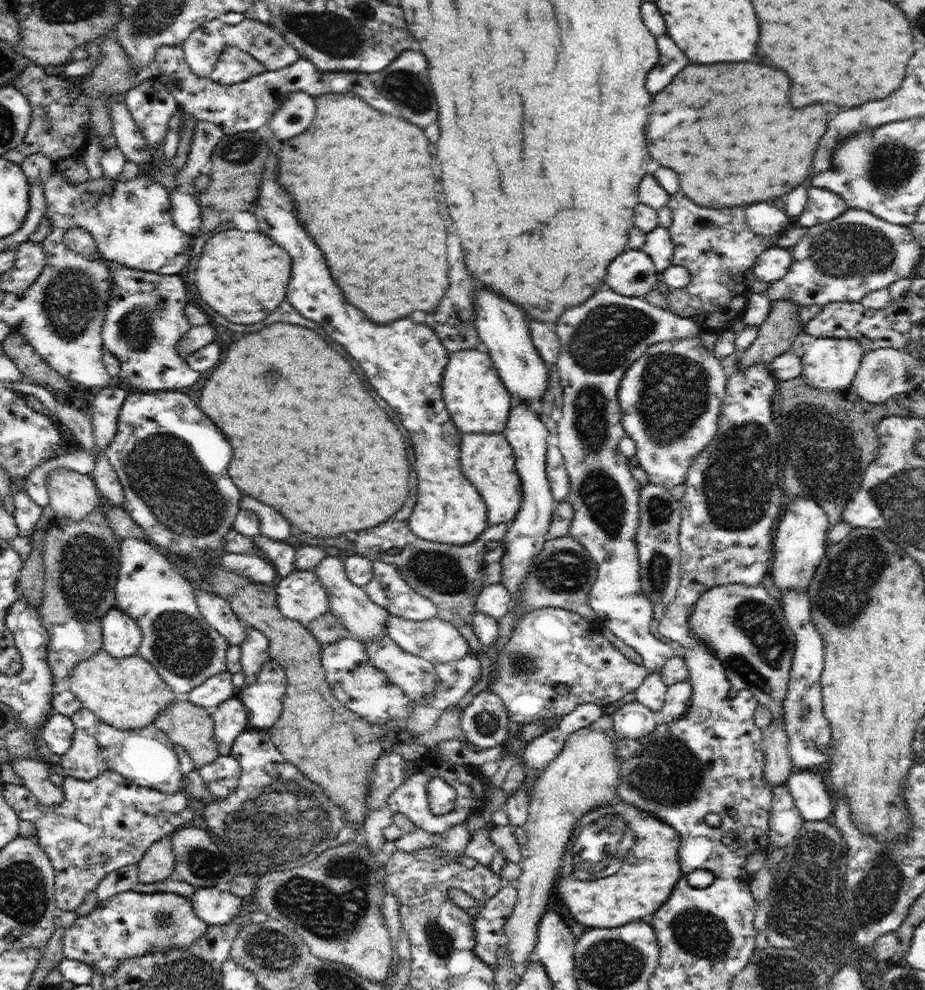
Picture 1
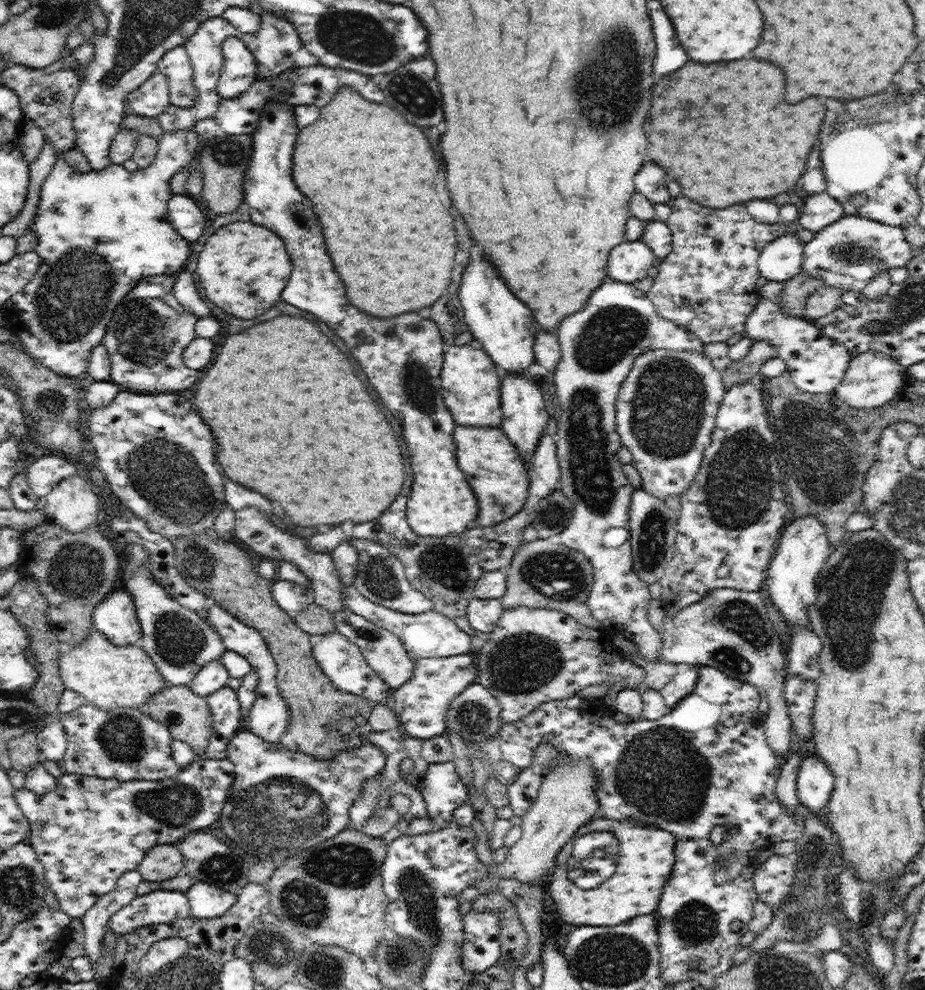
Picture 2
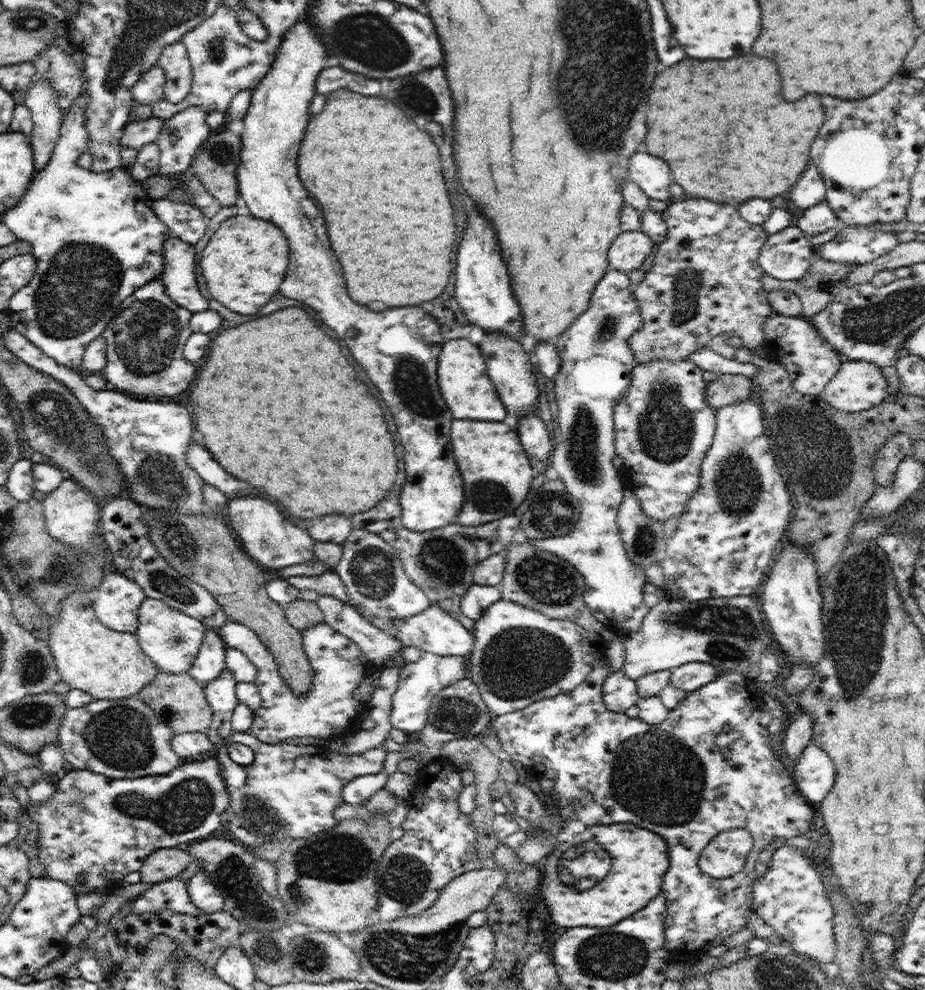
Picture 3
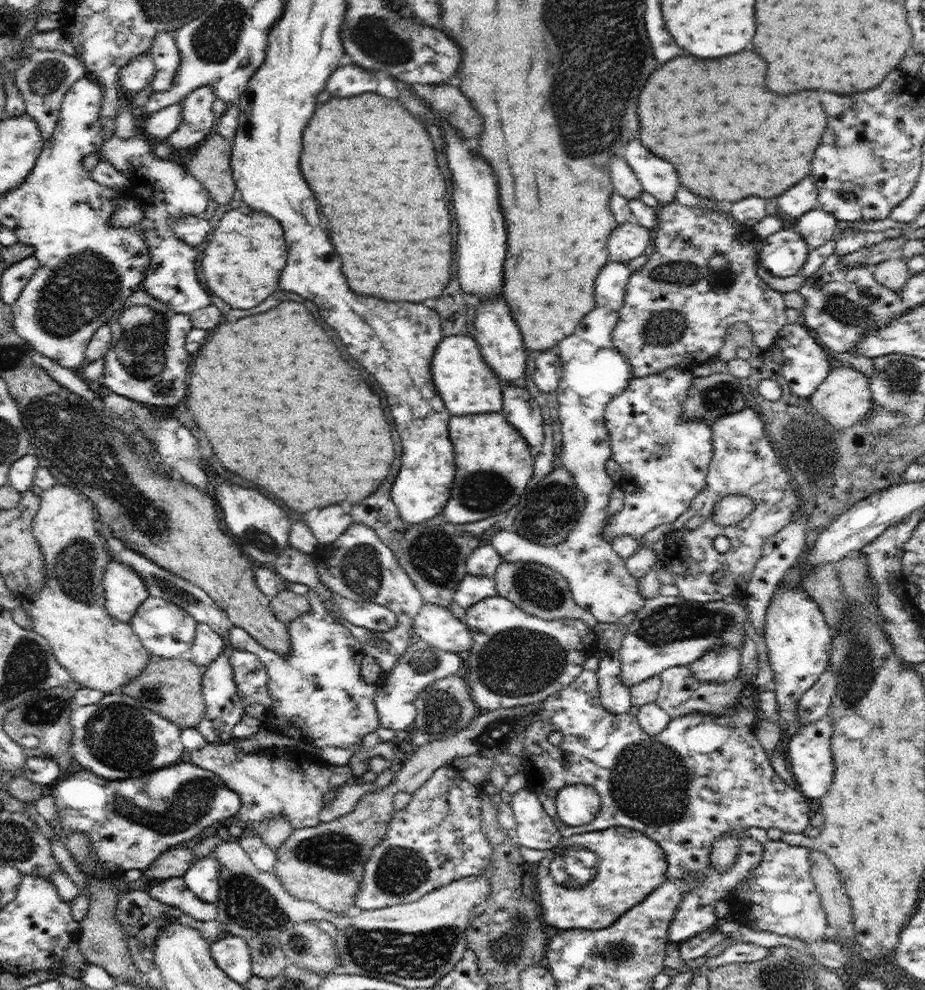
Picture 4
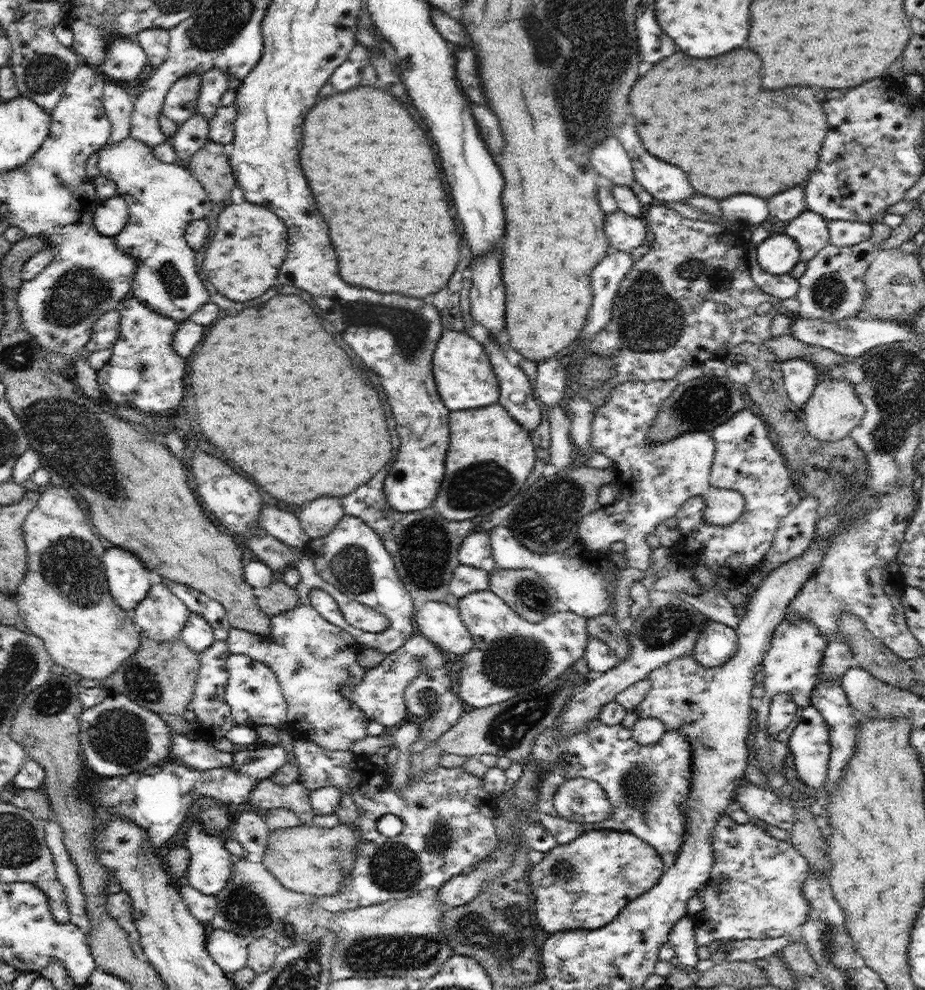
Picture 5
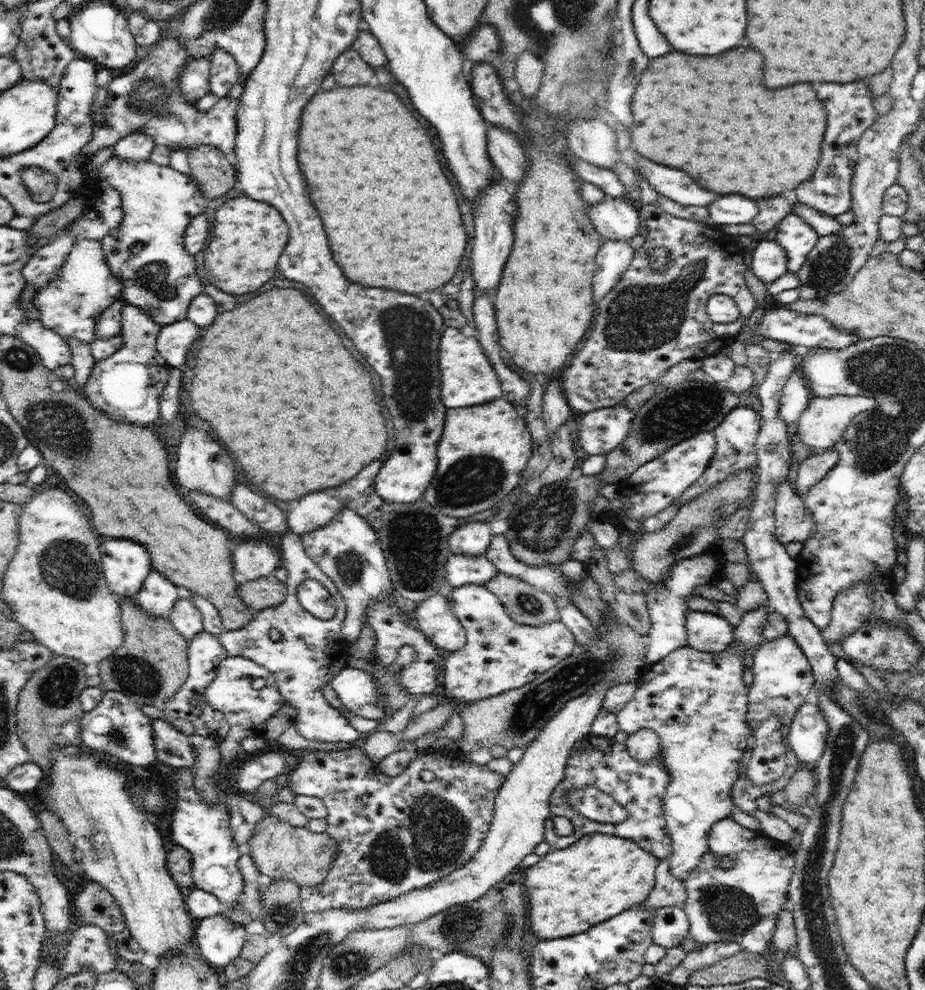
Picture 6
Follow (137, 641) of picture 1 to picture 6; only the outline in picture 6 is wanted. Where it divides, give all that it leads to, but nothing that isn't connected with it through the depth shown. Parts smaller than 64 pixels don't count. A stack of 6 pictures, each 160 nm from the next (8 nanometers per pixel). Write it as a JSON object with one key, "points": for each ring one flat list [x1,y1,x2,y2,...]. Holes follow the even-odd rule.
{"points":[[106,537,100,543,105,579,120,596,135,598,153,570,145,546,128,538]]}

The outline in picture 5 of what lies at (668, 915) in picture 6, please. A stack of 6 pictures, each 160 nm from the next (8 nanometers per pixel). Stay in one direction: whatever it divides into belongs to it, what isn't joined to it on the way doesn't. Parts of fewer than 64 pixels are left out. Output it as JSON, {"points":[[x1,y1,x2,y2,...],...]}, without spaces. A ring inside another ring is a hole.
{"points":[[683,916,678,923,672,927,668,940,676,951,676,958,683,966,696,966,699,961,695,941,695,927,692,916]]}

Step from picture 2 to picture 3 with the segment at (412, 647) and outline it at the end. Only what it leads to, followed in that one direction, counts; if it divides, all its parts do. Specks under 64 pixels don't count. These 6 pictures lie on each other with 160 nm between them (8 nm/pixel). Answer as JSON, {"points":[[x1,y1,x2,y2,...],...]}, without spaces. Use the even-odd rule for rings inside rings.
{"points":[[326,570,315,576,290,576,287,581,298,590,313,590,319,594,334,596,344,604,354,606,358,610,358,606,352,604,342,579,334,570],[431,604,420,614,398,619,393,622,393,629,403,647,417,647,421,652,430,652,436,655,456,656,467,658,472,653,475,636,466,629,456,617,448,614,438,604]]}

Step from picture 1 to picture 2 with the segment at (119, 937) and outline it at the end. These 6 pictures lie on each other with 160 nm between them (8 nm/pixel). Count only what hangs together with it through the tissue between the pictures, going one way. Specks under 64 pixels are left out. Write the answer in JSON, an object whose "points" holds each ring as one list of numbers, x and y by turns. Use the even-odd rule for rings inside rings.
{"points":[[154,890,154,892,142,896,137,894,129,905,115,912,110,917,109,928,113,933,124,934,147,925,174,923,177,918,190,916,191,908,186,893,177,890]]}

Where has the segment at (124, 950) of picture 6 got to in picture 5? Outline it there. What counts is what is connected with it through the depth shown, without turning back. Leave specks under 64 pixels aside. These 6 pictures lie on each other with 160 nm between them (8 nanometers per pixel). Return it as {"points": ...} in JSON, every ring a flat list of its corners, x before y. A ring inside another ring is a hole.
{"points":[[124,891,107,894,108,912,115,918,118,925,126,930,130,942,130,948,136,956,144,958,143,948,140,944,140,933,134,926,133,910,131,909,131,896]]}

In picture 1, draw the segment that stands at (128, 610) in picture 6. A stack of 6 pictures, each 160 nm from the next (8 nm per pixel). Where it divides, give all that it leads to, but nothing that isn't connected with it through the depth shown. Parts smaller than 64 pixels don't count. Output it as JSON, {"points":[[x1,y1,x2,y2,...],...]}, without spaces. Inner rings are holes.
{"points":[[188,701,172,702,156,719,154,725,174,743,184,747,192,757,194,768,199,770,203,766,214,762,219,757,218,745,215,740,215,730,212,716,202,707,195,706]]}

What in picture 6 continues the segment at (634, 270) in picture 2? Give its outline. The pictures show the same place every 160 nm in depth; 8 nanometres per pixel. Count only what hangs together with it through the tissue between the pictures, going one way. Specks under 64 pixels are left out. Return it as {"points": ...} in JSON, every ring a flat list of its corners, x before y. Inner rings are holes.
{"points":[[606,196,604,201,590,205,588,210,594,230,604,240,629,241,639,234,639,212,626,198]]}

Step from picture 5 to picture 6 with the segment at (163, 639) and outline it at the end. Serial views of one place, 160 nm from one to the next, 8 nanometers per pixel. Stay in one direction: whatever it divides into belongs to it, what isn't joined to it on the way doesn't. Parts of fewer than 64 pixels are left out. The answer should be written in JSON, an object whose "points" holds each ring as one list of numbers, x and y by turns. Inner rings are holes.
{"points":[[152,570,134,599,150,616,155,616,155,618,162,616,168,619,172,607,179,599,180,592,181,588,169,578,157,570]]}

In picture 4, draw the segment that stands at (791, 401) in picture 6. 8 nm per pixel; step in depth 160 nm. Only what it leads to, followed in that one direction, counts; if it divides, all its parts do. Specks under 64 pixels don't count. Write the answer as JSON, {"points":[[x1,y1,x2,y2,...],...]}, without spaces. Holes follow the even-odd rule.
{"points":[[801,321,786,323,777,334,775,344,780,347,784,362,782,376,790,387,790,390,798,396,809,397,824,382,833,365,832,358,828,356,828,350,818,341,808,327]]}

